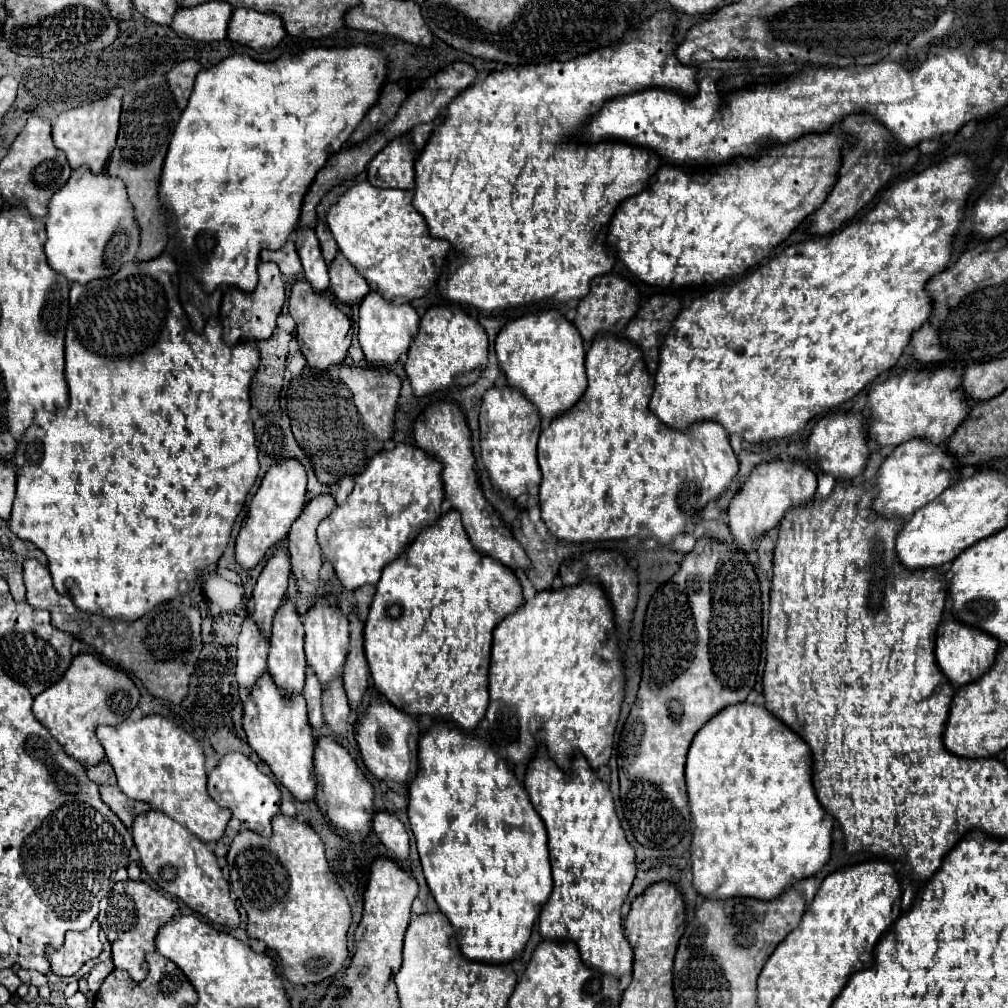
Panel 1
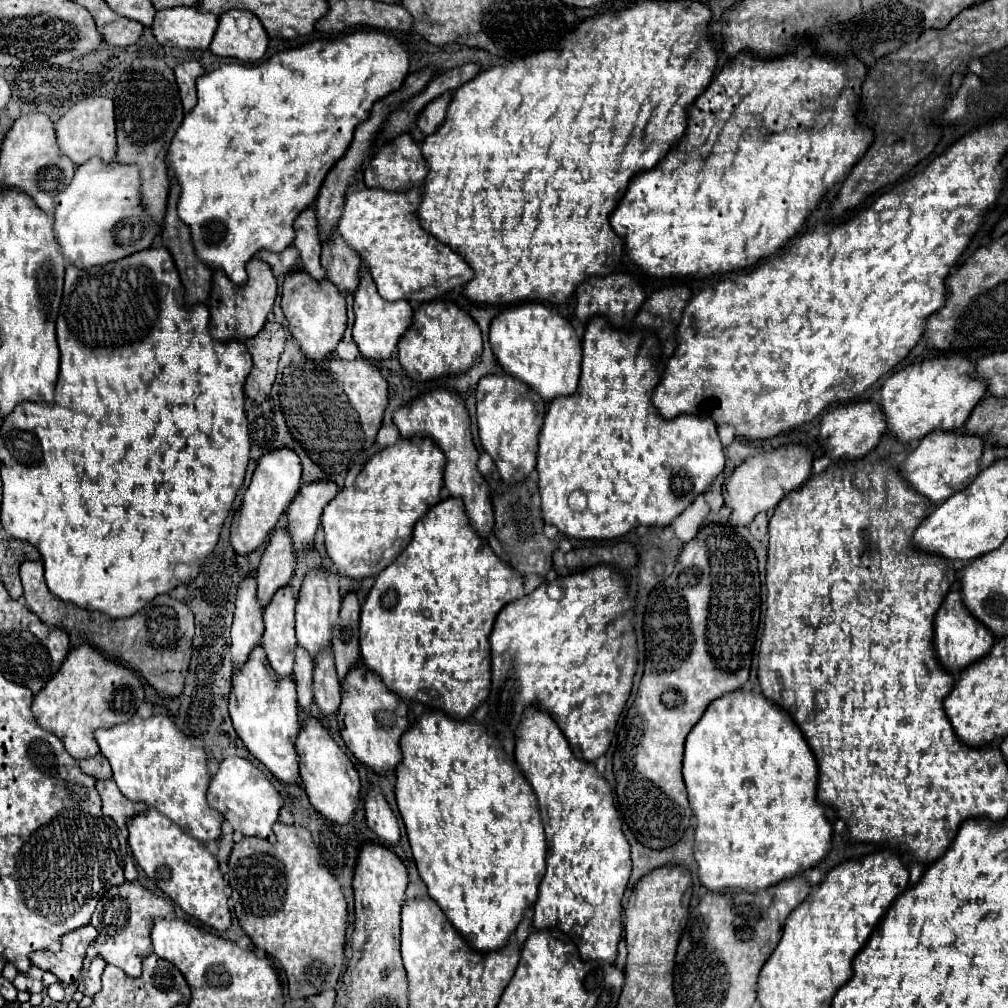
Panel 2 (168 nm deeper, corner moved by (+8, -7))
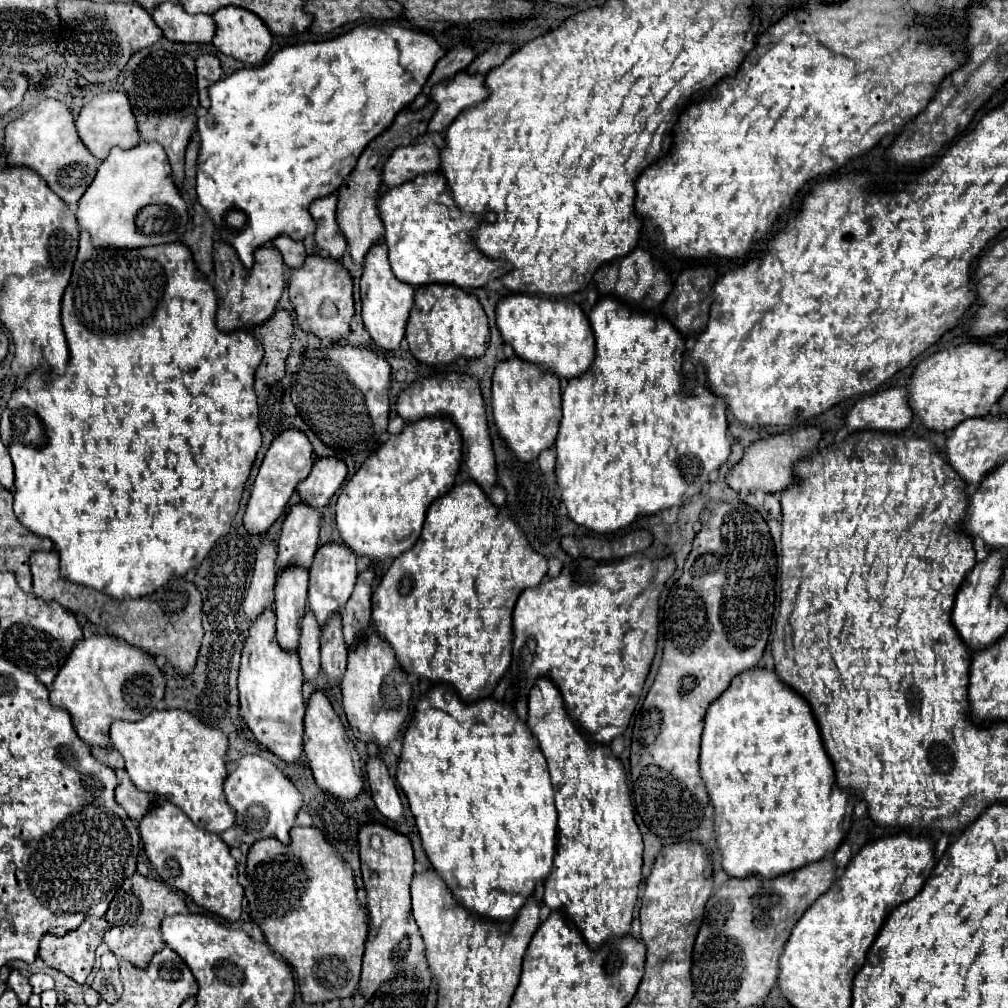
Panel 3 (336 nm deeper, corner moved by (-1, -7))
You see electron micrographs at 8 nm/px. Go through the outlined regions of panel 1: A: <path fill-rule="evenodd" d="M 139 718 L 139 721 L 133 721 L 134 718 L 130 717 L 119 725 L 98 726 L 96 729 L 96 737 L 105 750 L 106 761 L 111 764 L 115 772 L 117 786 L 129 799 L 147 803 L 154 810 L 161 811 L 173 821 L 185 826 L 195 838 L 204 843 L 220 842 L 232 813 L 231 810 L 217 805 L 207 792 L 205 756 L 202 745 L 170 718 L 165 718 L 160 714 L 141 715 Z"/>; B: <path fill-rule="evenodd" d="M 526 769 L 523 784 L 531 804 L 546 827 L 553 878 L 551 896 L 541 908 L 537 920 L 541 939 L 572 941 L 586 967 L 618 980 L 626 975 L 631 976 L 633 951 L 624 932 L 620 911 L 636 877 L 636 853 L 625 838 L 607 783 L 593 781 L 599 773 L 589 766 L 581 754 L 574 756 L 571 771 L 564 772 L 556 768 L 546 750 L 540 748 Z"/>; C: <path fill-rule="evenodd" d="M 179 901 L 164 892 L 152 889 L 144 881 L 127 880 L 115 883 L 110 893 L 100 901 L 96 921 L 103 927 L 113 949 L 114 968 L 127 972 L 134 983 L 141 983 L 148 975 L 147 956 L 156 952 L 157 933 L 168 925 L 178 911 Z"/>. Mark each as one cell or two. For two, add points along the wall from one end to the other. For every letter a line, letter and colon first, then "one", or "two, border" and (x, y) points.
A: one
B: one
C: one

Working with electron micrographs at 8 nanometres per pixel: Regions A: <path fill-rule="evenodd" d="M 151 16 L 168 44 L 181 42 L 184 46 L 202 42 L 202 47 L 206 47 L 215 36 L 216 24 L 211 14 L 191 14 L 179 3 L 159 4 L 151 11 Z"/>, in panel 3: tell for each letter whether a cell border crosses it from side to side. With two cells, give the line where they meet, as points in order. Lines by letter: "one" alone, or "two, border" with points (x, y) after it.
A: one

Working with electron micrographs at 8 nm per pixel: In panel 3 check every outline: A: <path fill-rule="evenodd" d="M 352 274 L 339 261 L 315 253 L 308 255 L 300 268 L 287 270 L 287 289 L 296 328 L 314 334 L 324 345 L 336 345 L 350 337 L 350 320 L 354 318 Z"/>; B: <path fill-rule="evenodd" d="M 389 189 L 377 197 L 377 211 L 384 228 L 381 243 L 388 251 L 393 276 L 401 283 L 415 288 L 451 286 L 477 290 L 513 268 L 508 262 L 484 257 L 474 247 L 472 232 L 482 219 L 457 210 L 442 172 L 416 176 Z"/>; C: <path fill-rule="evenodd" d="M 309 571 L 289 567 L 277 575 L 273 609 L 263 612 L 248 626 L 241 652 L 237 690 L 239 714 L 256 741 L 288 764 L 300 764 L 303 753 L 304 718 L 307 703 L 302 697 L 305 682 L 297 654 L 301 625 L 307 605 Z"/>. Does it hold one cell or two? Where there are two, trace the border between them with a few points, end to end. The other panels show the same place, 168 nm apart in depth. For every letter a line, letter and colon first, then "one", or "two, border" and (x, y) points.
A: one
B: one
C: two, border (273, 609), (277, 644), (286, 651), (296, 653)

